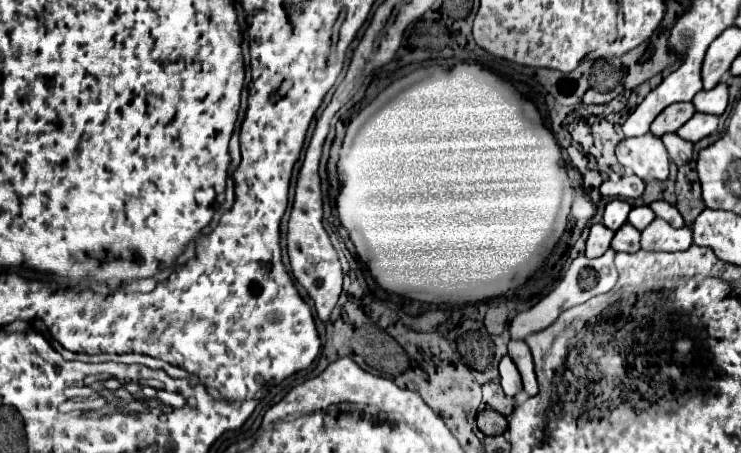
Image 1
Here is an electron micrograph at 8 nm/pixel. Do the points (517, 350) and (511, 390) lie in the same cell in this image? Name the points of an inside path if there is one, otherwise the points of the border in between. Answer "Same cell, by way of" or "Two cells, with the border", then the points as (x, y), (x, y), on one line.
Two cells, with the border (508, 355), (515, 362), (516, 368), (519, 370), (523, 384), (522, 394)

